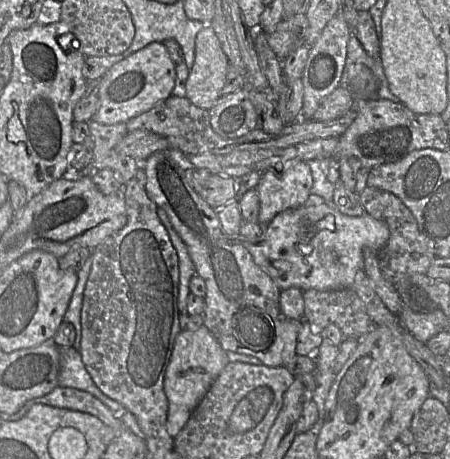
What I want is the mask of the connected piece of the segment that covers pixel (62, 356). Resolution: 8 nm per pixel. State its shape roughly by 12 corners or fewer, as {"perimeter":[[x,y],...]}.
{"perimeter":[[58,347],[58,385],[99,399],[116,415],[127,411],[106,396],[88,373],[81,354]]}

